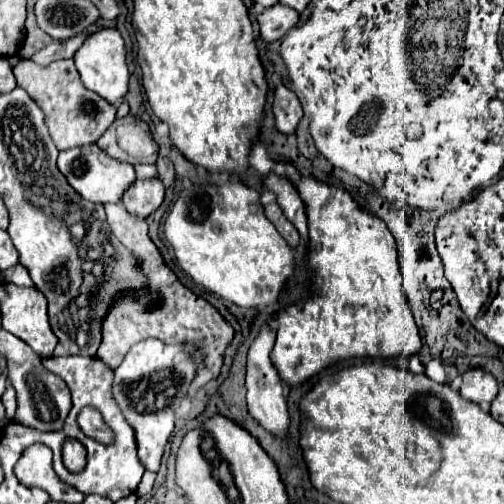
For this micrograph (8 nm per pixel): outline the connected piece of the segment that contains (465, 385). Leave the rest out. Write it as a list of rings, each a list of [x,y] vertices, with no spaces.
[[[470,368],[462,372],[460,378],[460,396],[470,402],[492,402],[498,394],[496,378],[482,368]]]

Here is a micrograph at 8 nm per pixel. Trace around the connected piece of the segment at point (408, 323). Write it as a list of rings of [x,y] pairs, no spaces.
[[[302,178],[296,186],[308,212],[310,230],[310,266],[314,268],[312,294],[308,300],[288,306],[276,318],[276,340],[272,348],[272,364],[282,382],[298,388],[324,368],[348,358],[396,358],[408,348],[408,356],[422,348],[418,326],[408,310],[402,294],[402,276],[396,256],[396,242],[388,226],[374,214],[360,210],[352,196],[342,188],[334,188],[312,178]]]

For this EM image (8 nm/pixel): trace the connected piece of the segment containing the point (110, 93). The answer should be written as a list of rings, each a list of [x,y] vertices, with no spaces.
[[[102,28],[102,30],[94,32],[84,42],[84,46],[74,54],[74,62],[82,76],[84,86],[88,90],[96,92],[98,96],[102,96],[104,100],[108,100],[110,104],[116,104],[118,100],[122,100],[128,94],[130,72],[128,72],[128,64],[126,64],[126,46],[124,46],[124,40],[118,30]]]

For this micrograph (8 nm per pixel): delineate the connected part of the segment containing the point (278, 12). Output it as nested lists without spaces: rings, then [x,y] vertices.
[[[276,4],[268,10],[264,10],[258,16],[260,22],[260,36],[266,42],[274,42],[286,36],[288,30],[292,30],[300,20],[300,14],[296,10],[290,10],[284,4]]]

